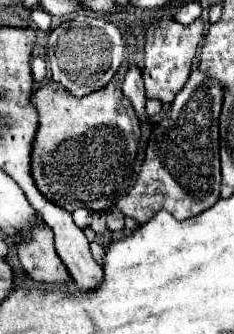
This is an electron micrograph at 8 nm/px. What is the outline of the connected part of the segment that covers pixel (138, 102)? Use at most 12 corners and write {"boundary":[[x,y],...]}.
{"boundary":[[130,61],[122,83],[140,119],[146,119],[146,93],[136,61]]}

